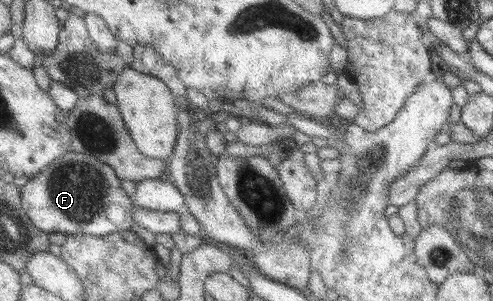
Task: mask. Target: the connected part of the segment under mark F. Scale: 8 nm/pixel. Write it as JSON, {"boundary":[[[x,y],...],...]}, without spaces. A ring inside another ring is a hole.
{"boundary":[[[68,152],[46,170],[32,177],[21,187],[23,209],[32,224],[44,231],[63,235],[94,235],[104,237],[132,228],[132,197],[122,188],[121,178],[108,163],[89,154]]]}

